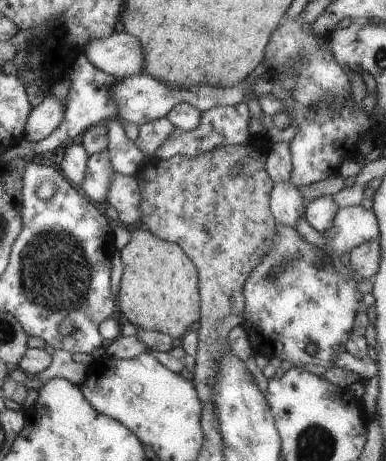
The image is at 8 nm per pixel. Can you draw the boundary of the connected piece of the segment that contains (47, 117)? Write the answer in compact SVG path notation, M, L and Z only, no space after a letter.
M47 90L48 97L41 97L29 111L23 127L22 139L36 143L54 131L63 119L64 96L59 97Z

